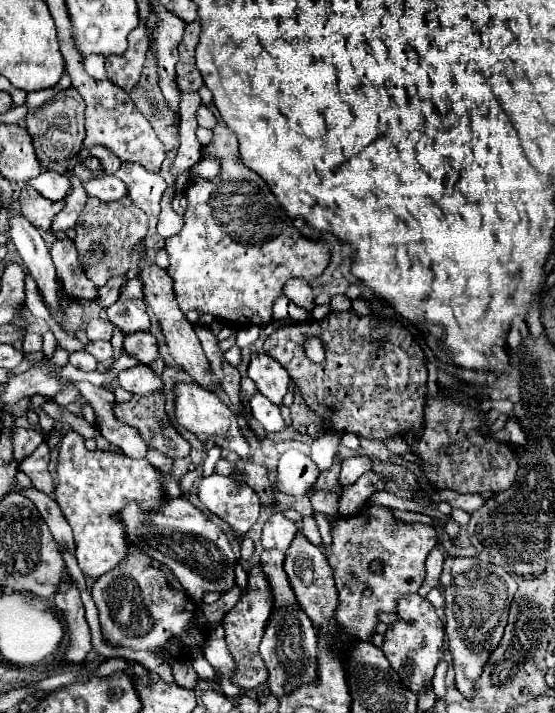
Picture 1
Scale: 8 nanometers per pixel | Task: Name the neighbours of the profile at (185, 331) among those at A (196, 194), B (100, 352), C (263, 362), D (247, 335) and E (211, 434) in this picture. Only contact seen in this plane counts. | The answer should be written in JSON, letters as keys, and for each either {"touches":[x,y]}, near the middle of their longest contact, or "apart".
{"A":{"touches":[174,292]},"B":"apart","C":"apart","D":"apart","E":{"touches":[202,386]}}

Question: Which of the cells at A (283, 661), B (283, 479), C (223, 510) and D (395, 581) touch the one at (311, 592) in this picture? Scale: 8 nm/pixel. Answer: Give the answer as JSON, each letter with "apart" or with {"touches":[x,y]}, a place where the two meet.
{"A":{"touches":[296,598]},"B":"apart","C":"apart","D":{"touches":[335,588]}}

